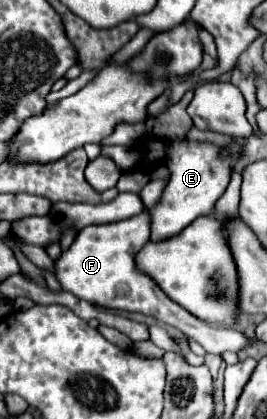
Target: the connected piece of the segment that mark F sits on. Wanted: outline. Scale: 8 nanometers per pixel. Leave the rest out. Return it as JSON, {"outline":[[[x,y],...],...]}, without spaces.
{"outline":[[[146,210],[120,222],[88,226],[80,230],[74,244],[66,252],[62,252],[60,260],[56,262],[56,278],[60,280],[64,290],[76,294],[86,302],[110,310],[140,312],[144,316],[154,316],[158,322],[178,328],[186,340],[196,340],[210,354],[222,354],[226,350],[232,352],[242,350],[250,342],[244,334],[240,334],[234,328],[216,328],[198,320],[188,310],[170,300],[148,274],[136,268],[134,258],[140,252],[140,248],[150,240],[148,234],[150,234],[150,218]]]}

